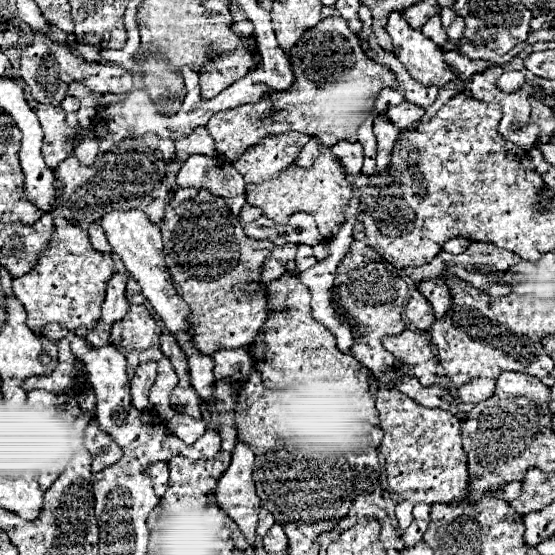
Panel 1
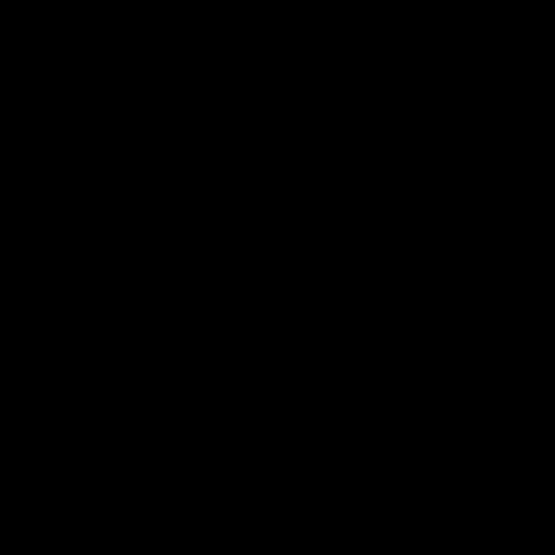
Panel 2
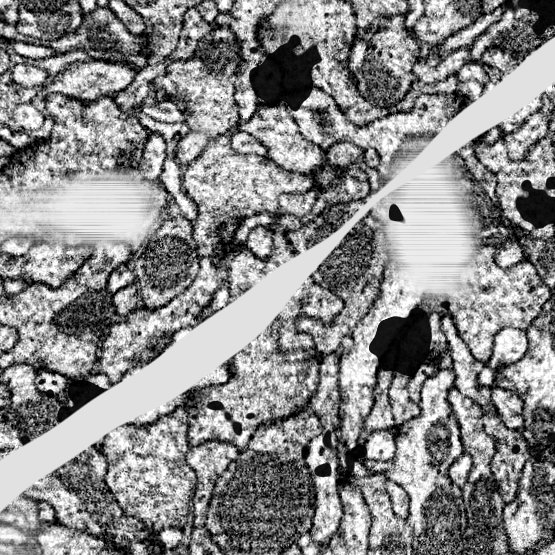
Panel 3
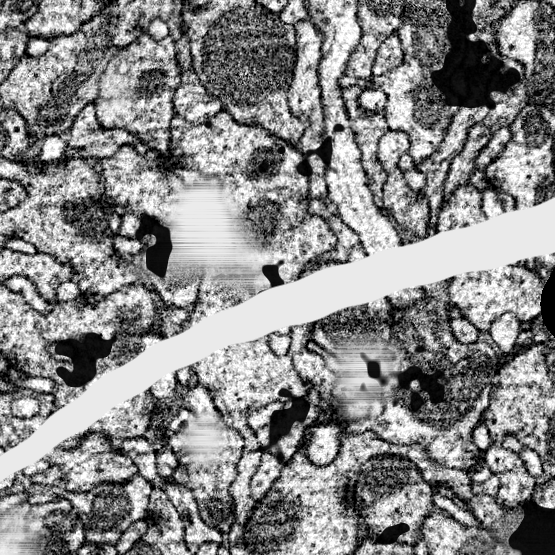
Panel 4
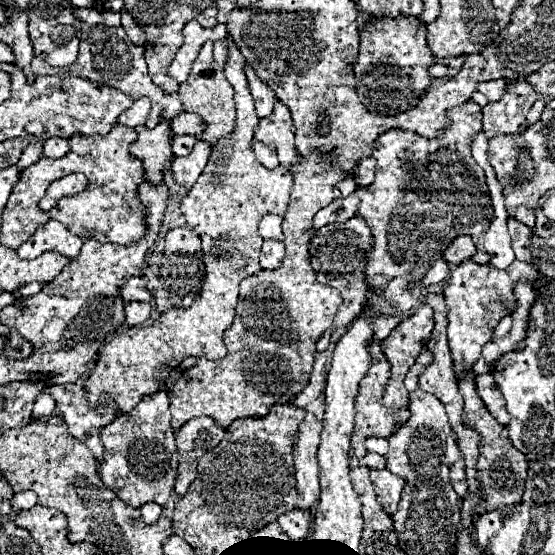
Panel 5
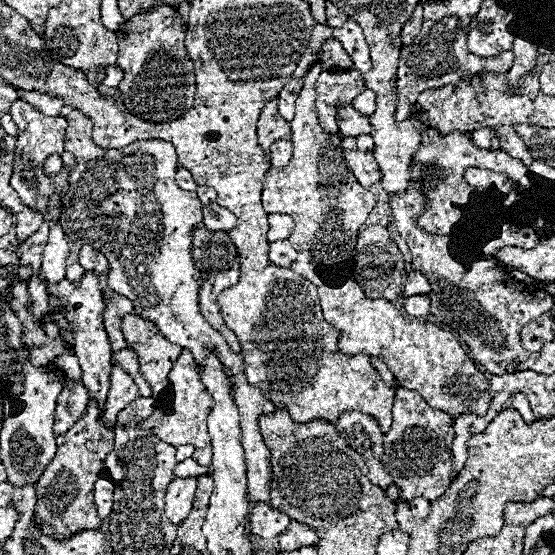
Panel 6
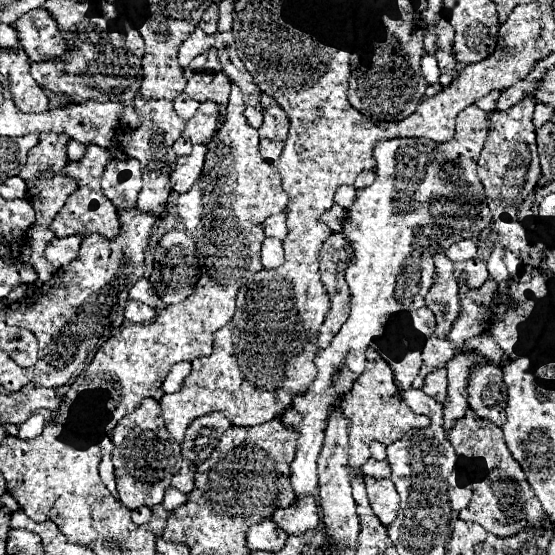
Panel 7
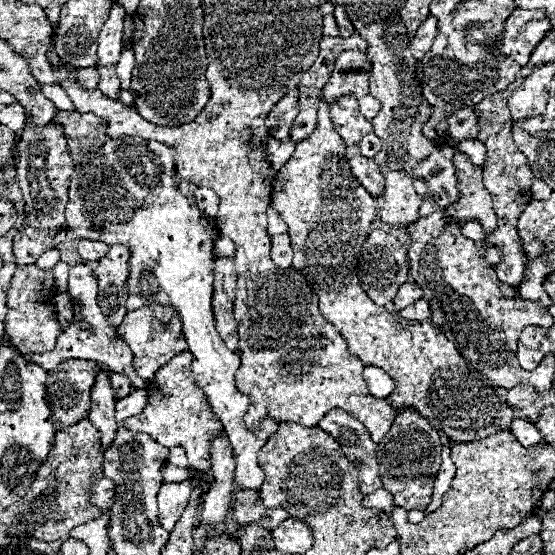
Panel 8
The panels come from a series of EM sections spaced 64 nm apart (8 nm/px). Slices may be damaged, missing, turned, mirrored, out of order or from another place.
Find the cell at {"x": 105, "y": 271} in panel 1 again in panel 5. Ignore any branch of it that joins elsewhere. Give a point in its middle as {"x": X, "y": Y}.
{"x": 476, "y": 297}

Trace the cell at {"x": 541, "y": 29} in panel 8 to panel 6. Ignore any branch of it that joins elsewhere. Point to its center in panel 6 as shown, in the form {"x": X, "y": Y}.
{"x": 492, "y": 32}

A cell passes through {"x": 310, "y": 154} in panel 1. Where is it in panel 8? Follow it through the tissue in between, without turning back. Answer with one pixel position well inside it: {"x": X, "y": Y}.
{"x": 278, "y": 152}

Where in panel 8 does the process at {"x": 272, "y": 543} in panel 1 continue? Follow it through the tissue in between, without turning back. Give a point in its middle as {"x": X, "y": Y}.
{"x": 295, "y": 537}

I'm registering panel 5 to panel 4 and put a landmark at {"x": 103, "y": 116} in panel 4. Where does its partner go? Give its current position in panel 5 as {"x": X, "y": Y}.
{"x": 100, "y": 427}

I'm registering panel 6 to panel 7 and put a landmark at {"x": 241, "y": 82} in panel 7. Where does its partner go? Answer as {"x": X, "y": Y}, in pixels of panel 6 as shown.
{"x": 304, "y": 81}

